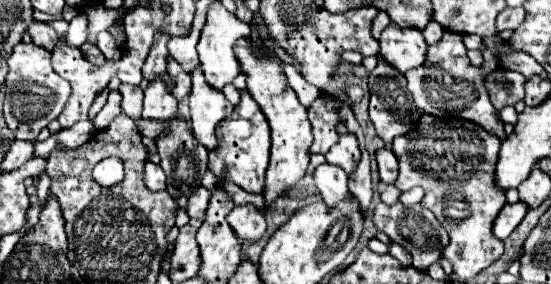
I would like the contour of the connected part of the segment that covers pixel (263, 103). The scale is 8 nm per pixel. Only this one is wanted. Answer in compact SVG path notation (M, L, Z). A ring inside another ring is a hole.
M239 42L235 46L235 54L241 62L241 72L247 74L247 90L253 96L253 100L261 106L271 126L271 162L267 168L265 190L263 190L263 198L271 206L277 198L287 194L289 188L293 188L307 174L309 156L311 156L309 148L313 142L311 124L307 118L307 108L297 100L297 94L287 84L287 78L277 58L273 60L259 58L257 54L251 52L247 42Z

